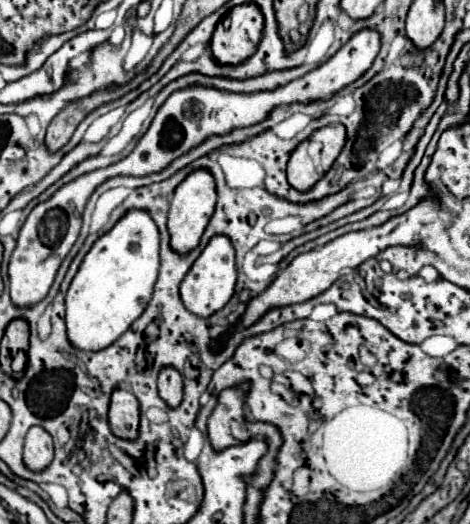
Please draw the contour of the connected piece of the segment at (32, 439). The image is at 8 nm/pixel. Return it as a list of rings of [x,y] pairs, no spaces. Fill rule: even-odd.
[[[34,425],[26,433],[24,441],[24,463],[32,471],[42,471],[50,465],[54,457],[54,447],[52,447],[52,437],[46,429]]]

